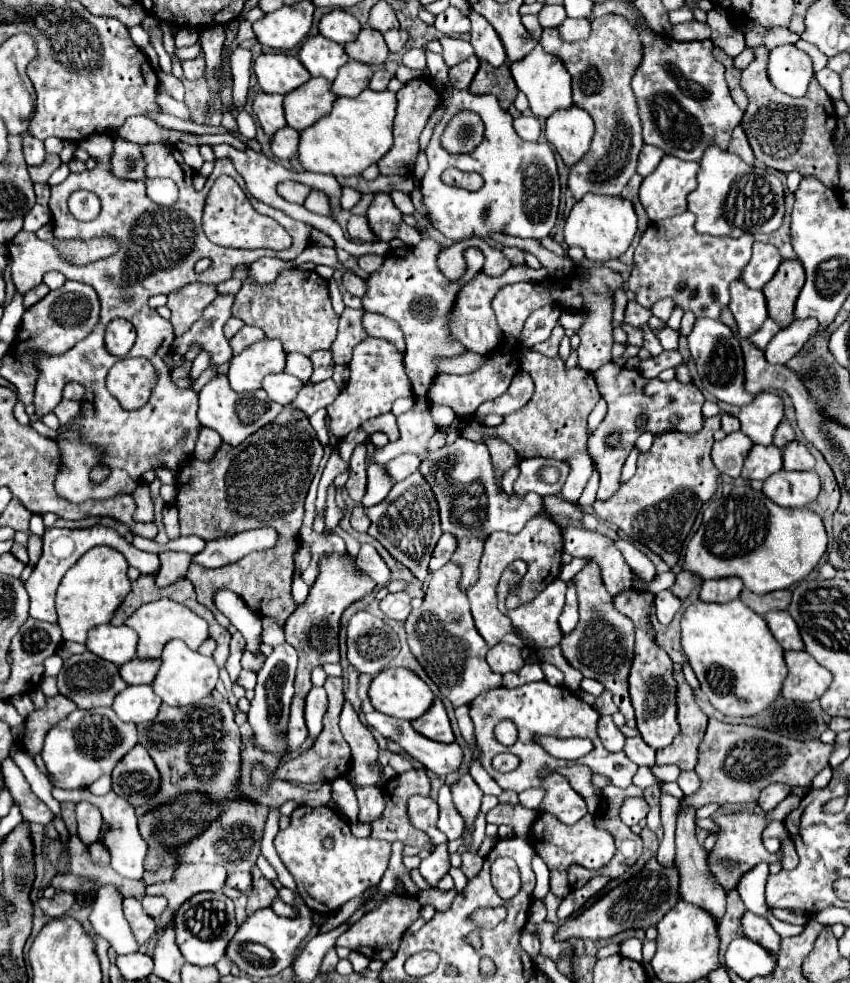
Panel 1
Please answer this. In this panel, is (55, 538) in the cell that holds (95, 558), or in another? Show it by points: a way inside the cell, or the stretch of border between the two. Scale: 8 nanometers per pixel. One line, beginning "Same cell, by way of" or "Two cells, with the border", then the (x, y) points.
Two cells, with the border (65, 574), (72, 565), (76, 564), (80, 557), (83, 557), (90, 549), (97, 546), (108, 546), (109, 548), (116, 549), (117, 552), (123, 555)

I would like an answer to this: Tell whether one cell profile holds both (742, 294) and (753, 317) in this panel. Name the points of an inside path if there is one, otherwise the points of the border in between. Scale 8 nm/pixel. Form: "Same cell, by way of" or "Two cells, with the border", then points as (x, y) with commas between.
Same cell, by way of (744, 307)

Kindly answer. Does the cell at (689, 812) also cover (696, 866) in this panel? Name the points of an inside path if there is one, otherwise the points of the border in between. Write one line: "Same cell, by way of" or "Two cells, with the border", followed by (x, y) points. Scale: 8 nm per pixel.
Same cell, by way of (694, 846)

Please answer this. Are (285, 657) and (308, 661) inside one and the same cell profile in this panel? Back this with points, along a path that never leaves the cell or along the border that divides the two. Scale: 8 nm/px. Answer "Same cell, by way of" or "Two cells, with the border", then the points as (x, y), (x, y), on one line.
Two cells, with the border (286, 642), (293, 645), (299, 655), (295, 678), (295, 697), (291, 704), (287, 738)

